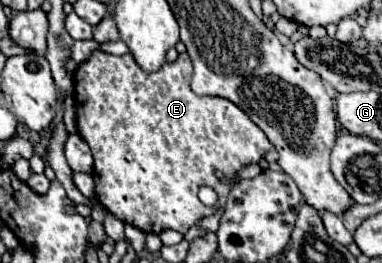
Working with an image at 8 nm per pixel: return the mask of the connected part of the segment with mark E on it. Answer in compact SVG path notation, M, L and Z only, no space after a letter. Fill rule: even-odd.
M92 52L92 56L82 62L76 72L74 72L74 102L76 102L76 128L78 128L78 134L86 140L86 144L90 146L92 150L92 156L94 156L94 182L96 182L96 198L98 202L110 212L114 214L118 220L126 222L126 224L132 224L136 228L140 228L142 232L146 234L160 234L162 230L166 228L172 228L172 230L178 230L182 234L188 232L190 226L194 226L200 218L204 216L210 216L210 214L216 214L224 204L226 204L226 198L228 198L228 192L232 190L232 178L238 176L238 172L248 166L248 164L258 164L264 154L268 150L272 150L272 144L270 140L266 138L266 134L238 108L234 106L230 100L224 100L224 98L212 98L212 96L196 96L192 90L190 90L190 74L192 74L192 62L190 62L190 56L184 52L176 58L176 62L166 62L158 72L144 72L132 58L132 54L124 54L124 56L112 56L112 54L106 54L106 52ZM214 170L220 170L224 174L224 178L228 182L222 182L214 176ZM200 186L212 186L218 194L218 204L214 204L212 208L204 206L200 200L198 200L198 188Z

